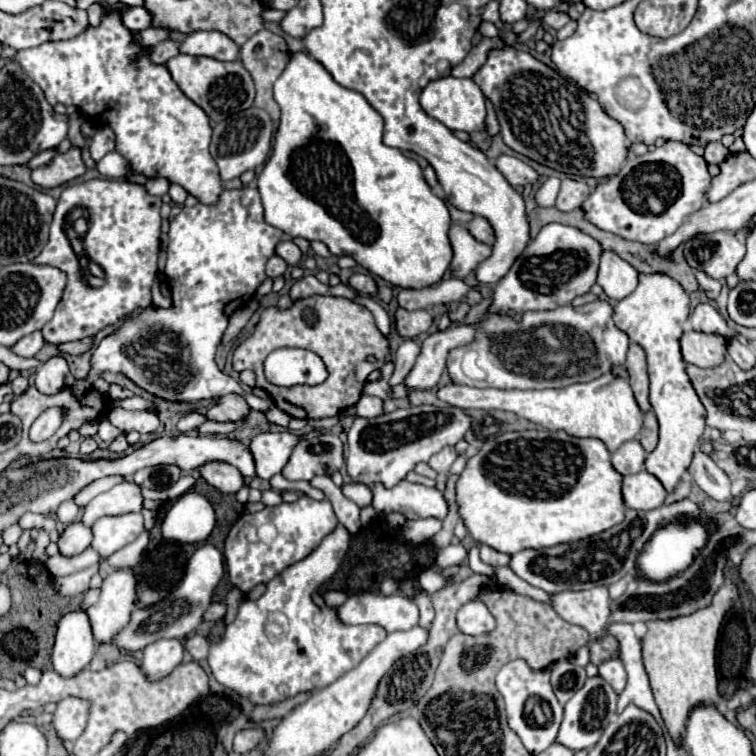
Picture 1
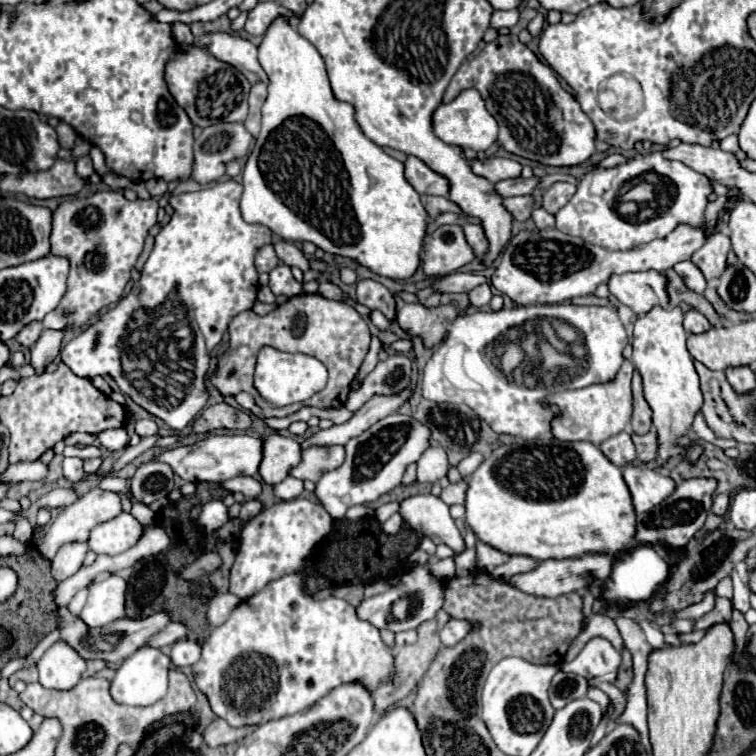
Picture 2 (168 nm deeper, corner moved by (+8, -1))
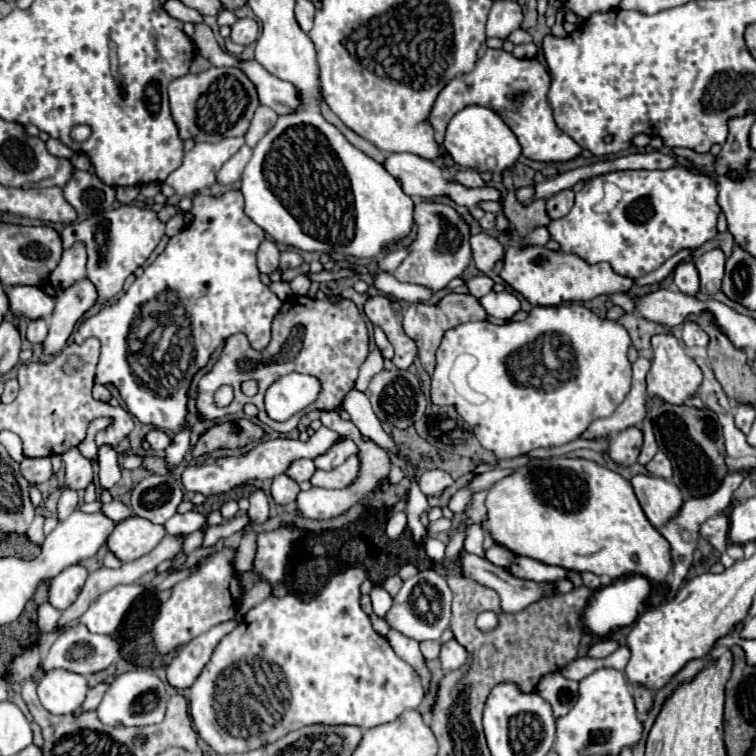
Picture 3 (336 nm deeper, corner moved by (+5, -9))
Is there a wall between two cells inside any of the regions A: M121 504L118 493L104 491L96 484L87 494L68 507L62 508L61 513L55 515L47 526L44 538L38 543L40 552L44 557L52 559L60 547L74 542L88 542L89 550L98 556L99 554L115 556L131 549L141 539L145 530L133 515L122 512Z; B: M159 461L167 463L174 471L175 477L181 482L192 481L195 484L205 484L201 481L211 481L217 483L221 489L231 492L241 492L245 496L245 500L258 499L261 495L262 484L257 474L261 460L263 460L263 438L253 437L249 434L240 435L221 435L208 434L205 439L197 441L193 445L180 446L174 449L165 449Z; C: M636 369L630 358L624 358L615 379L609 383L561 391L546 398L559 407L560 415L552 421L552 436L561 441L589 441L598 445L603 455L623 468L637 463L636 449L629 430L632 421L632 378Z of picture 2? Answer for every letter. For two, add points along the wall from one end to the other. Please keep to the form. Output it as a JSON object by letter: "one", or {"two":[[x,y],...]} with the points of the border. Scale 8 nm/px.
{"A":{"two":[[121,512],[97,524],[89,532],[88,541]]},"B":{"two":[[256,477],[238,474],[219,485]]},"C":{"two":[[628,429],[613,434],[598,446]]}}

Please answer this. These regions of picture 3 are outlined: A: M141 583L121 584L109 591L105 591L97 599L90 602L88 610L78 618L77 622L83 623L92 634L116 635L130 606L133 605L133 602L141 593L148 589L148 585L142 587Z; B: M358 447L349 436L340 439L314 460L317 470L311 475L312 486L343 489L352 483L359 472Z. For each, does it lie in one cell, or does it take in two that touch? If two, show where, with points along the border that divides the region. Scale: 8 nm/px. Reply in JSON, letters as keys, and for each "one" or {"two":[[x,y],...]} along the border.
{"A":"one","B":{"two":[[356,454],[351,454],[341,464],[333,468],[327,470],[317,469]]}}

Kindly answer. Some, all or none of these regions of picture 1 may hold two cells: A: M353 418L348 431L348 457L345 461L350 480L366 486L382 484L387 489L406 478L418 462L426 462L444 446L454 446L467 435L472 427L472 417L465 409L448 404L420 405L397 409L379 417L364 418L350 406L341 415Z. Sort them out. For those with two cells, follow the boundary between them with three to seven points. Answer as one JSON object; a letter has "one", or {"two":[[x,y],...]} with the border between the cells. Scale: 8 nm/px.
{"A":"one"}

